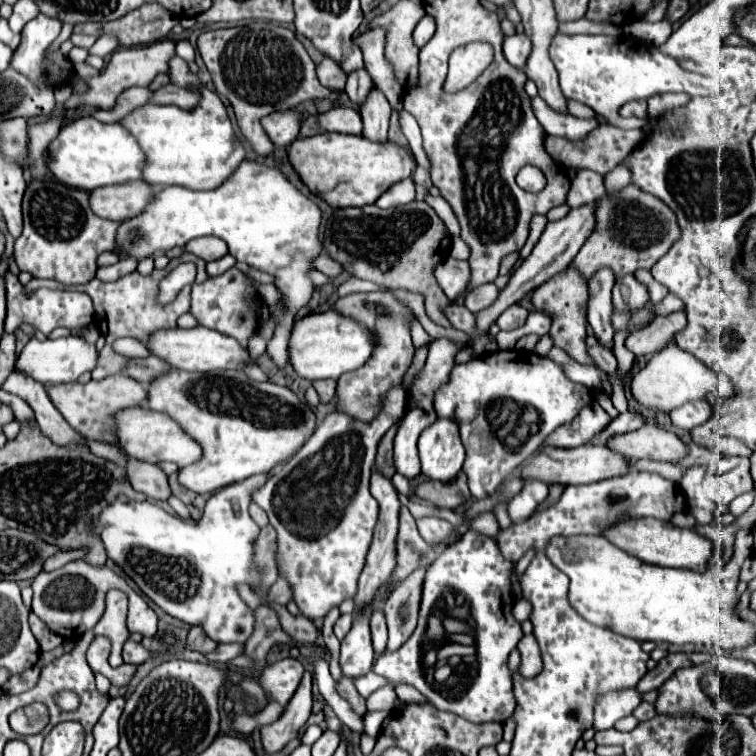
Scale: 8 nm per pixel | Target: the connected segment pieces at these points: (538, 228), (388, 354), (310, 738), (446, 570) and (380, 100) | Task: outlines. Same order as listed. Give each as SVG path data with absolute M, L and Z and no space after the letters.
M533 215L533 219L531 219L531 231L529 231L529 239L527 239L525 247L523 247L523 249L521 249L521 253L519 253L519 257L521 257L521 259L525 259L525 257L531 253L533 245L535 245L535 243L537 243L537 239L541 237L541 233L543 233L545 225L547 225L547 219L545 219L543 215Z
M353 293L353 295L337 299L335 309L347 317L355 317L367 323L369 329L375 331L375 337L377 337L377 345L371 359L361 369L353 373L345 373L337 381L337 397L339 397L337 407L353 415L355 419L369 421L371 415L375 415L377 411L377 403L381 395L387 393L389 387L399 385L407 367L411 365L413 351L415 351L411 343L409 327L407 327L407 317L411 315L411 311L403 307L391 293Z
M317 725L308 726L302 733L300 741L303 744L312 746L317 739L322 735L321 727Z
M467 531L459 543L445 547L433 565L427 569L425 583L423 583L423 601L420 611L417 629L407 639L407 643L401 645L395 653L383 653L375 665L373 671L389 681L387 687L377 689L366 699L367 711L391 711L394 712L393 703L397 699L394 687L397 683L409 683L417 687L429 703L433 703L441 711L457 713L459 717L473 721L473 723L487 723L487 721L507 721L515 707L517 699L513 695L513 671L509 669L509 655L517 647L517 643L523 637L521 623L513 617L513 575L515 565L507 559L503 559L497 541L487 535L479 535L475 531Z
M373 85L367 99L361 105L363 137L371 141L387 141L389 115L391 115L391 105L387 103L385 95L377 89L377 85Z

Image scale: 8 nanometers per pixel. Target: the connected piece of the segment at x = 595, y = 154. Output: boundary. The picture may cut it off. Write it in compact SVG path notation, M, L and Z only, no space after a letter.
M599 125L597 129L593 129L587 137L583 137L581 141L569 141L560 137L547 135L545 137L545 149L547 153L557 161L561 163L565 168L574 168L577 170L591 169L599 175L607 175L613 167L617 167L617 163L627 155L631 153L631 149L643 139L643 131L641 129L631 129L631 131L623 131L623 129L617 129L613 125Z

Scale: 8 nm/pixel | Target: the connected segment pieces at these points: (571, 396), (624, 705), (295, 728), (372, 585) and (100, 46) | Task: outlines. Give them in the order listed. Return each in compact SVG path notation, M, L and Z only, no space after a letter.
M497 351L477 357L455 367L447 385L435 393L437 417L455 419L455 409L461 403L475 403L477 417L471 421L473 429L481 433L467 437L467 459L463 471L469 479L469 489L475 499L485 499L497 491L501 481L515 471L543 439L559 425L571 423L579 409L591 399L589 389L573 383L563 367L535 352Z
M623 689L623 691L613 691L603 695L595 707L593 729L595 731L611 729L621 717L631 715L639 703L641 703L641 697L635 689Z
M305 673L299 689L289 701L279 721L261 727L261 743L267 755L273 755L297 739L311 713L311 673Z
M373 465L373 473L371 473L371 495L379 501L379 521L377 521L377 527L375 527L375 533L373 533L373 543L371 543L371 549L369 549L369 555L367 555L367 563L363 567L363 573L359 577L359 593L355 595L355 605L357 609L361 609L363 605L367 605L375 593L379 591L379 587L383 583L387 583L387 579L391 577L395 565L397 565L397 533L399 533L399 509L401 509L401 501L399 501L399 495L391 483L389 477L383 477L381 471Z
M101 35L89 51L93 51L95 55L101 55L101 57L107 57L115 49L117 49L117 35Z

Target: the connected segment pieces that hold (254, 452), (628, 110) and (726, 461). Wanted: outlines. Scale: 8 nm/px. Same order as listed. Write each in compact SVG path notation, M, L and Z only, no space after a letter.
M173 369L151 383L147 405L153 411L169 413L203 447L203 459L179 471L179 483L195 493L215 493L251 475L271 473L279 463L289 461L291 455L295 455L297 449L301 449L317 429L313 407L301 401L289 387L253 381L243 371L191 373Z
M645 101L625 103L625 105L619 109L619 115L621 115L621 117L641 117L641 119L645 119L645 117L647 117L647 103L645 103Z
M721 457L719 473L709 479L709 497L717 505L729 505L737 495L753 491L753 477L747 457Z

